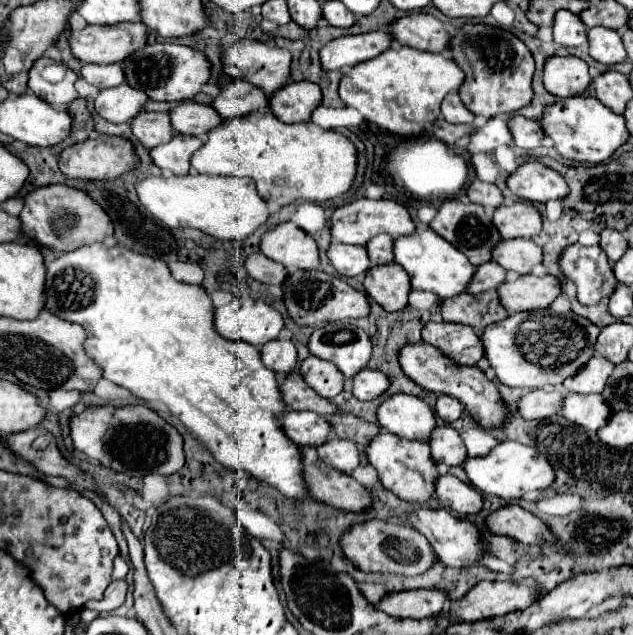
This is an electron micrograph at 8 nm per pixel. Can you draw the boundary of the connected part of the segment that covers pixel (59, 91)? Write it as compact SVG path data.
M42 58L42 60L36 60L32 70L28 72L30 80L28 80L28 88L42 100L46 100L48 104L52 106L68 106L72 100L78 98L78 92L74 88L74 82L76 82L76 72L68 66L64 66L64 76L58 80L58 82L48 82L44 76L42 76L42 70L50 64L50 60Z

